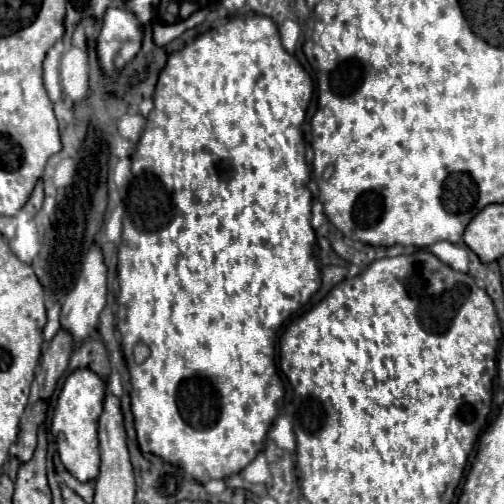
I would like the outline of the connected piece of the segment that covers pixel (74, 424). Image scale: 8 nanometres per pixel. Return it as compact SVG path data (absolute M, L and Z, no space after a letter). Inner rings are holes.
M88 368L74 370L58 396L54 408L54 418L50 432L58 440L58 454L66 470L80 482L94 480L100 468L100 450L98 450L98 418L104 410L104 382L98 374ZM64 436L64 440L62 440Z

